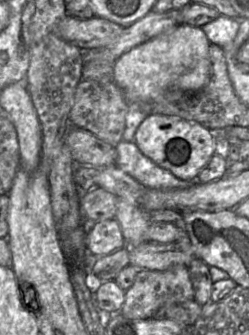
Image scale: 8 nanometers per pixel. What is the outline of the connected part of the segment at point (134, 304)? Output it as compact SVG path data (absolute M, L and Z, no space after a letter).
M176 265L164 271L138 269L132 286L125 291L120 314L127 319L149 319L164 305L194 299L194 288L187 266Z

